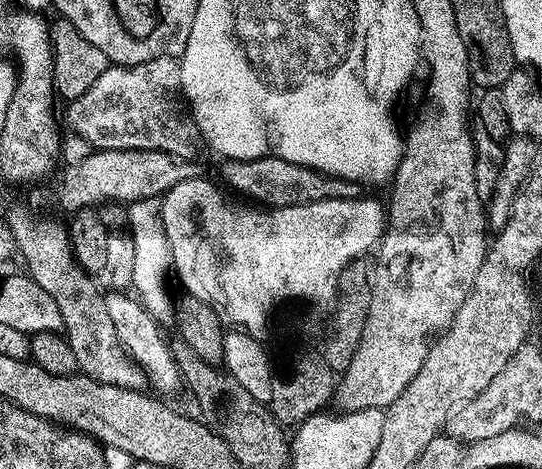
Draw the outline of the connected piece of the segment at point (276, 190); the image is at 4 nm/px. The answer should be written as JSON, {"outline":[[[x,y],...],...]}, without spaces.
{"outline":[[[263,156],[253,160],[225,159],[220,168],[220,176],[236,192],[249,196],[249,201],[265,208],[285,208],[295,204],[309,204],[315,200],[338,200],[357,195],[355,183],[340,180],[337,176],[328,176],[324,172],[315,172],[294,162],[286,162],[277,156]]]}

